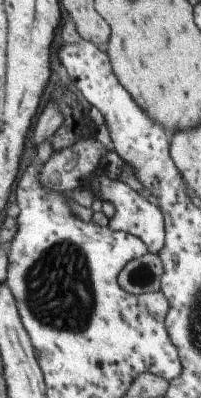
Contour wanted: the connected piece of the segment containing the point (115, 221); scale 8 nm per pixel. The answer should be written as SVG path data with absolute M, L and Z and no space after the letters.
M107 174L94 178L88 190L92 190L95 198L108 200L114 205L115 213L109 218L109 227L115 231L124 231L137 236L148 247L152 254L159 254L165 243L165 218L162 211L141 196L138 191L128 187L126 183L111 180Z

